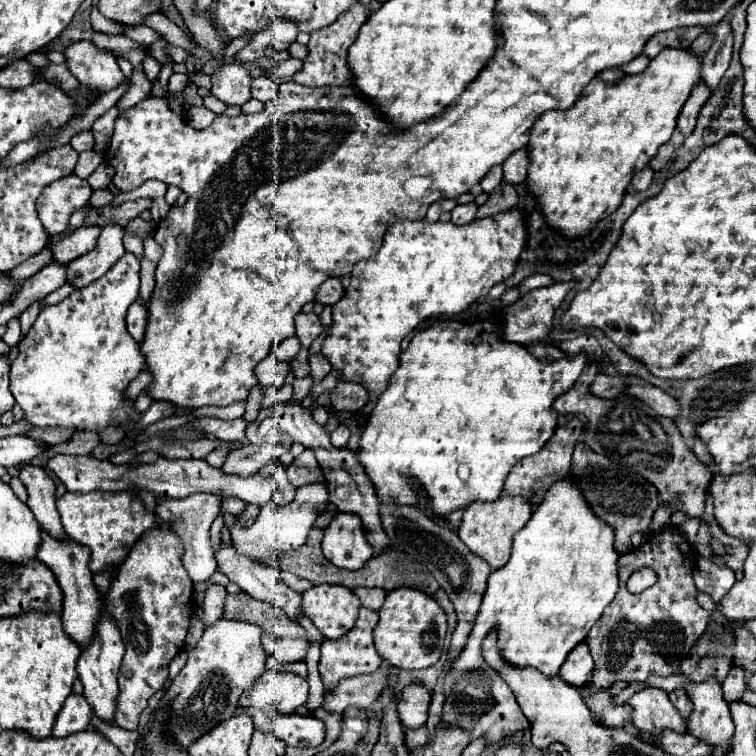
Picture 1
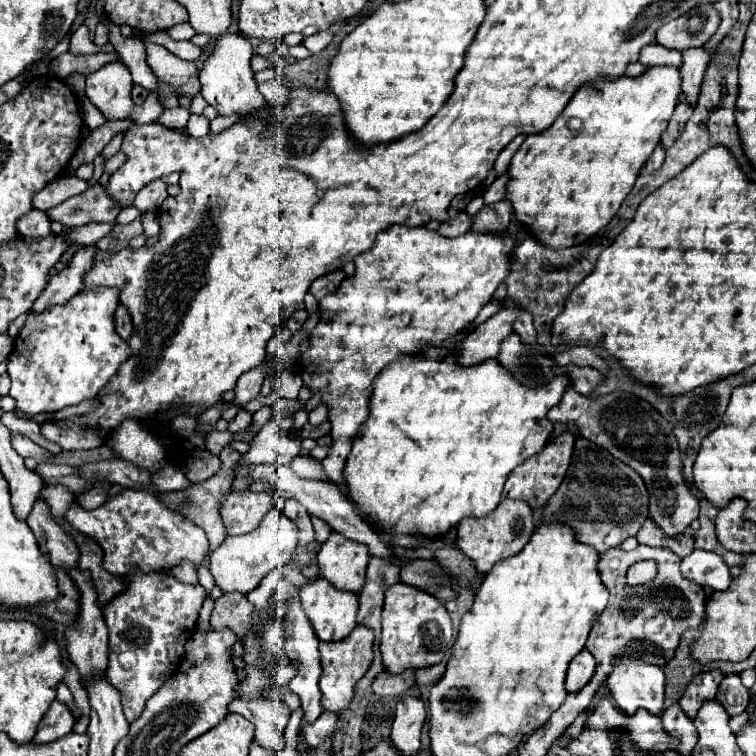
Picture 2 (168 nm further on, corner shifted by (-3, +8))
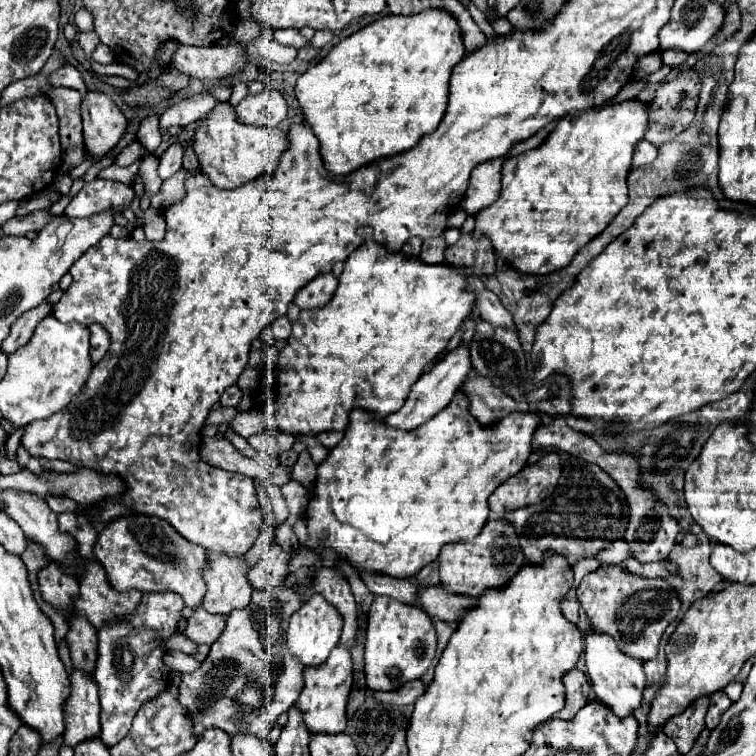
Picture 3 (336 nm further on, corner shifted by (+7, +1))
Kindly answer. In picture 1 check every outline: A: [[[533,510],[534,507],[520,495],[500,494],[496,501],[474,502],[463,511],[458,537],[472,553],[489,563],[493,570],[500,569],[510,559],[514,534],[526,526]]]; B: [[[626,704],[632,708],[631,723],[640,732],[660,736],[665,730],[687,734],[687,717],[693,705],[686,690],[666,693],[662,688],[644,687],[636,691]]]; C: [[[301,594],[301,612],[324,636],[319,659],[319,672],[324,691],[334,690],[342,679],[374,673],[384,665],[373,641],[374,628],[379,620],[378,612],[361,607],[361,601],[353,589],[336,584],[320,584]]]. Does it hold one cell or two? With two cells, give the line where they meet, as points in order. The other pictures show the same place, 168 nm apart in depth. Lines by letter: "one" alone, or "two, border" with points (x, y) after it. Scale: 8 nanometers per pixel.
A: one
B: two, border (668, 693), (667, 696), (675, 708), (686, 717)
C: two, border (361, 607), (358, 610), (355, 622), (344, 634), (336, 639), (324, 638)

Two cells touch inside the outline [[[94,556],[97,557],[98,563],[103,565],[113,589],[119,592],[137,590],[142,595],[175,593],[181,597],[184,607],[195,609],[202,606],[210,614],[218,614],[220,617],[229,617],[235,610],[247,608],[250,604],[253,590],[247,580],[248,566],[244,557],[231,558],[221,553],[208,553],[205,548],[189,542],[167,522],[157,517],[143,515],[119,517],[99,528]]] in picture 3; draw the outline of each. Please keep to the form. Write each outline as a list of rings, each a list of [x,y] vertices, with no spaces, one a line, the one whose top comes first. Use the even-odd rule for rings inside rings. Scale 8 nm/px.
[[[130,515],[112,520],[108,525],[99,528],[97,542],[94,546],[94,556],[97,557],[98,563],[103,565],[113,589],[119,592],[137,590],[142,595],[146,593],[175,593],[181,597],[184,607],[195,609],[202,606],[207,590],[202,574],[208,567],[208,551],[183,538],[164,520],[143,515]]]
[[[214,552],[208,556],[208,567],[202,574],[207,586],[202,608],[220,617],[229,617],[235,610],[247,608],[253,590],[247,580],[244,557],[231,558]]]

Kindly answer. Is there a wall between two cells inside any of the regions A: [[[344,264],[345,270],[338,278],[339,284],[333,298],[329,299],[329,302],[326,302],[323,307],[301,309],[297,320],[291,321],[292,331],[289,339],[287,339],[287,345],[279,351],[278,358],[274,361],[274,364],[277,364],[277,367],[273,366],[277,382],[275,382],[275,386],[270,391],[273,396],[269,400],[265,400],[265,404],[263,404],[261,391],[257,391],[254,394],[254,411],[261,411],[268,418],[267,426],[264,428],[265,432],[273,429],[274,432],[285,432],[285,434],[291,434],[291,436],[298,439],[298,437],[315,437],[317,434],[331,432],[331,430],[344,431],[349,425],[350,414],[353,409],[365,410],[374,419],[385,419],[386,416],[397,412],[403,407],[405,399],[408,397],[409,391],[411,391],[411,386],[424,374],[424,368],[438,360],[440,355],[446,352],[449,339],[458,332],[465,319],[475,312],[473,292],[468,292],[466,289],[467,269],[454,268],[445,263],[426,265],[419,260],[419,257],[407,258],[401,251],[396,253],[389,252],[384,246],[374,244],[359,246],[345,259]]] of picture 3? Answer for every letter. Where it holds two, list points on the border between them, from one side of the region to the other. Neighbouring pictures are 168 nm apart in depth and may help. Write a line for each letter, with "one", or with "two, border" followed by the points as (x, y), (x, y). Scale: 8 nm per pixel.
A: one

